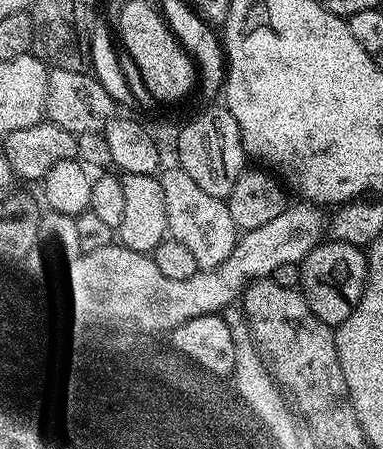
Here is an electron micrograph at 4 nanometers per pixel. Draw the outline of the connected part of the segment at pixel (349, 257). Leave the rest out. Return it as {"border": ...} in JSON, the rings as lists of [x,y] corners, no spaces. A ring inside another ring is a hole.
{"border":[[[320,241],[302,260],[301,293],[309,308],[326,326],[337,328],[361,300],[367,283],[367,256],[360,247],[344,242]]]}

